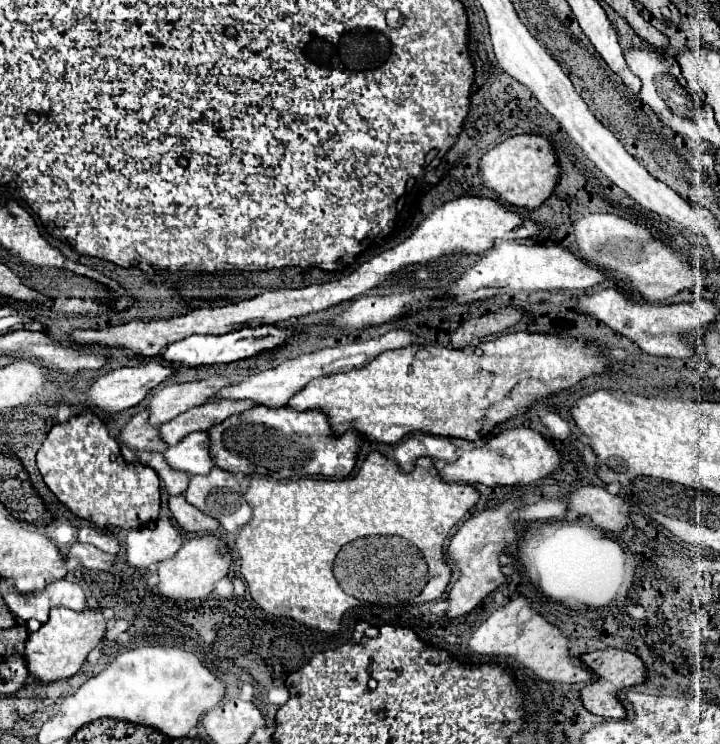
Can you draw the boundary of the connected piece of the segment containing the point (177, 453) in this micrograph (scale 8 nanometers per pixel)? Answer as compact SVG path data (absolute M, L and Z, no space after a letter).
M208 432L188 434L188 438L182 438L176 446L170 446L164 456L174 470L184 470L188 474L208 474L214 468Z

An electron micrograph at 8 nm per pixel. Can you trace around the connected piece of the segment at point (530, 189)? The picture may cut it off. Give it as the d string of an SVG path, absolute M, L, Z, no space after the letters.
M520 134L504 140L480 160L480 174L488 188L516 208L538 208L560 180L560 162L550 140L536 134Z

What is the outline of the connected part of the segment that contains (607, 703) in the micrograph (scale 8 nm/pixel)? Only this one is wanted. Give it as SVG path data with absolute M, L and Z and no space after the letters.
M616 648L588 652L588 654L582 656L582 660L592 668L594 674L598 674L598 680L592 682L590 686L584 686L582 692L580 692L584 708L588 712L604 716L604 718L626 718L626 708L618 700L618 692L622 688L638 686L638 684L646 682L646 666L644 666L644 662L636 654L630 654L630 652L624 652L624 650L616 650Z

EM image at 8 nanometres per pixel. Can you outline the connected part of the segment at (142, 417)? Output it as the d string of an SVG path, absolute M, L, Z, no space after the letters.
M148 410L136 414L122 428L122 440L132 450L156 450L156 452L166 450L164 442L160 442L160 434L156 434L156 426L148 426Z

